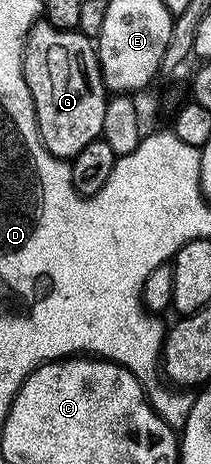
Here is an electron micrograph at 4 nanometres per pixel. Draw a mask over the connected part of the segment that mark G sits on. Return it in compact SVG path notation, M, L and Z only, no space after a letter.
M47 22L34 27L25 43L25 80L31 89L35 101L37 124L41 130L41 139L45 148L56 157L72 161L87 149L87 145L98 142L103 136L103 121L107 121L107 109L111 92L105 87L105 78L101 72L101 58L97 56L94 40L81 35L80 31L60 31Z

